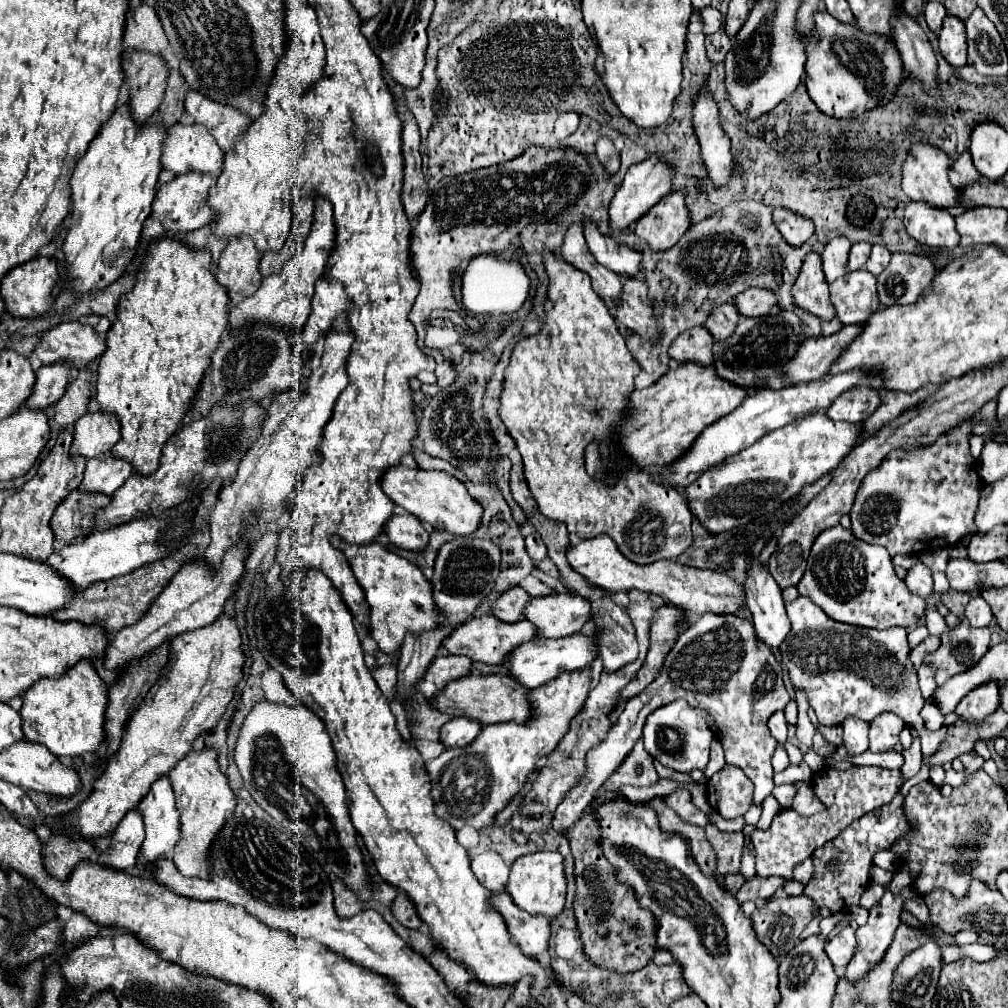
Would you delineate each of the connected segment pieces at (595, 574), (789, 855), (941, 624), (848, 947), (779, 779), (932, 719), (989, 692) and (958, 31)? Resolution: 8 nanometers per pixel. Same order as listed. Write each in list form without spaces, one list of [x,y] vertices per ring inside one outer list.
[[[598,535],[594,539],[578,541],[578,545],[570,545],[566,551],[566,559],[574,571],[578,571],[586,581],[598,585],[600,589],[612,591],[650,591],[664,597],[672,605],[680,605],[686,613],[736,613],[744,607],[742,585],[728,577],[728,573],[712,571],[712,569],[696,569],[688,565],[680,565],[676,561],[656,561],[650,565],[638,565],[622,557],[618,547],[608,535]]]
[[[852,767],[848,771],[834,771],[834,769],[818,771],[814,775],[814,793],[826,805],[826,813],[800,817],[794,809],[782,809],[772,819],[766,831],[754,831],[750,839],[756,845],[756,873],[762,877],[770,875],[792,877],[792,869],[796,863],[810,857],[814,849],[822,847],[826,841],[834,839],[854,819],[890,803],[898,793],[900,785],[902,785],[902,773],[898,769]]]
[[[934,607],[926,609],[926,627],[928,627],[928,631],[930,631],[932,635],[936,635],[936,637],[942,637],[942,633],[950,631],[950,627],[946,625],[946,619],[944,619]]]
[[[846,927],[844,931],[840,931],[834,939],[826,943],[826,953],[832,965],[838,967],[836,971],[844,971],[842,967],[846,967],[846,963],[850,961],[850,955],[854,955],[854,949],[856,949],[856,939],[854,939],[852,927]]]
[[[802,763],[802,765],[790,765],[786,771],[782,771],[782,773],[775,773],[773,780],[774,784],[781,785],[787,783],[796,783],[796,781],[808,781],[810,779],[810,775],[812,775],[812,769],[806,765],[806,763]]]
[[[928,697],[926,703],[924,703],[924,709],[922,709],[922,719],[926,723],[928,729],[938,729],[942,727],[944,723],[944,713],[940,711],[940,707],[936,705],[934,697]]]
[[[990,679],[972,689],[968,695],[964,695],[956,707],[956,713],[968,721],[982,721],[982,717],[994,713],[998,705],[1000,705],[1000,683],[996,679]]]
[[[946,15],[944,25],[938,33],[938,47],[944,55],[944,59],[952,67],[964,67],[966,65],[966,27],[964,27],[964,21],[960,21],[954,15]]]

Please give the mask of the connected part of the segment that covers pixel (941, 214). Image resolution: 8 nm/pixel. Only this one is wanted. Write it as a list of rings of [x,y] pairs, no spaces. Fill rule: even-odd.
[[[910,201],[904,211],[904,225],[910,237],[928,247],[954,249],[960,241],[954,217],[948,209],[926,205],[926,201]]]

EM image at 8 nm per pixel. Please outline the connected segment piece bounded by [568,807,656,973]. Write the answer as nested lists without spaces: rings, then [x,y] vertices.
[[[590,807],[582,813],[582,821],[568,833],[568,841],[574,855],[576,875],[576,921],[582,933],[584,951],[596,963],[618,973],[630,973],[642,969],[654,955],[654,919],[650,911],[640,909],[634,901],[634,893],[628,893],[624,885],[614,881],[614,869],[602,855],[592,855],[592,847],[598,845],[598,823],[594,821]]]

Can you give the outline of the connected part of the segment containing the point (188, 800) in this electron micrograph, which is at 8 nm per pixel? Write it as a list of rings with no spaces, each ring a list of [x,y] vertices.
[[[204,747],[202,751],[190,751],[170,773],[168,773],[174,793],[176,793],[176,809],[180,811],[182,839],[172,851],[172,861],[178,871],[186,877],[206,877],[206,851],[216,837],[218,829],[222,829],[224,821],[234,813],[236,797],[228,785],[226,775],[218,765],[218,751],[212,747]]]

